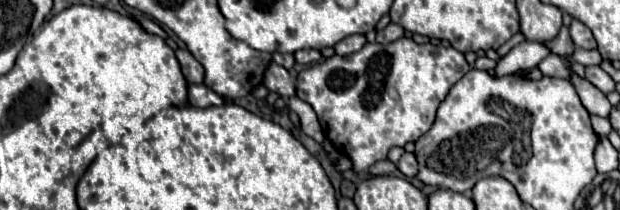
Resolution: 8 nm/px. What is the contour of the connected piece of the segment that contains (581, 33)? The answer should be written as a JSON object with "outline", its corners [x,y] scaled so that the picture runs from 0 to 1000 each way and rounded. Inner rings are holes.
{"outline":[[[924,90],[924,110],[921,110],[918,138],[921,138],[921,186],[924,186],[924,205],[931,224],[937,224],[937,233],[963,233],[956,157],[953,157],[953,138],[947,119],[940,119],[937,100]]]}

